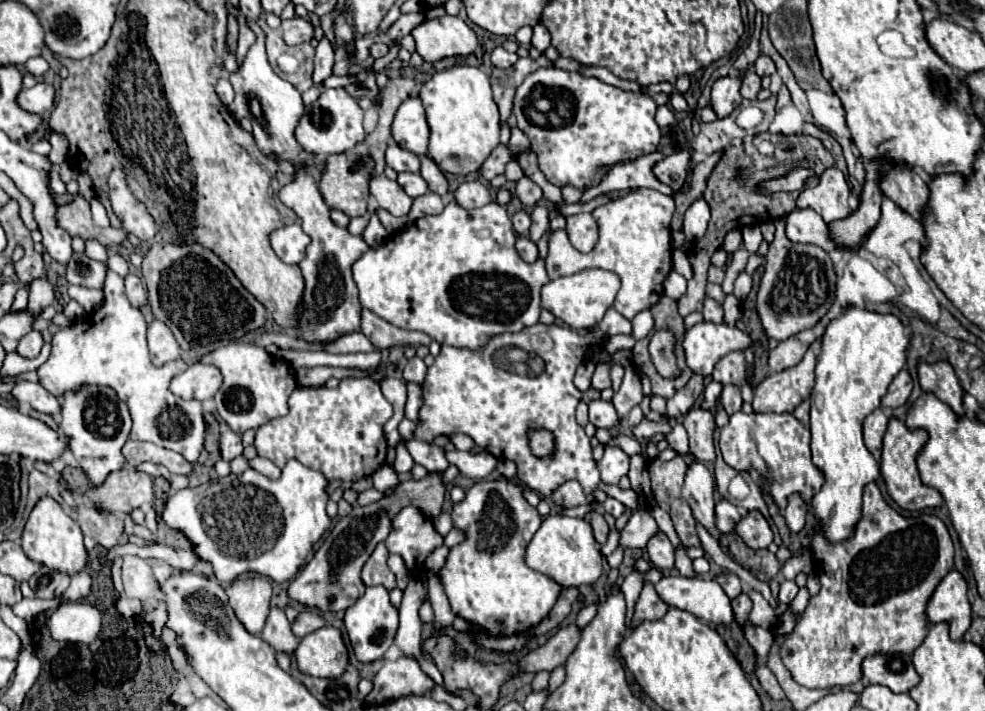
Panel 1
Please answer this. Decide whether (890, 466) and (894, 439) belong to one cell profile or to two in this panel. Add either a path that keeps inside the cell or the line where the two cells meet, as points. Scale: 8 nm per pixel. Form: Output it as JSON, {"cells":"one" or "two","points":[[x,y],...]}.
{"cells":"one","points":[[887,454]]}

